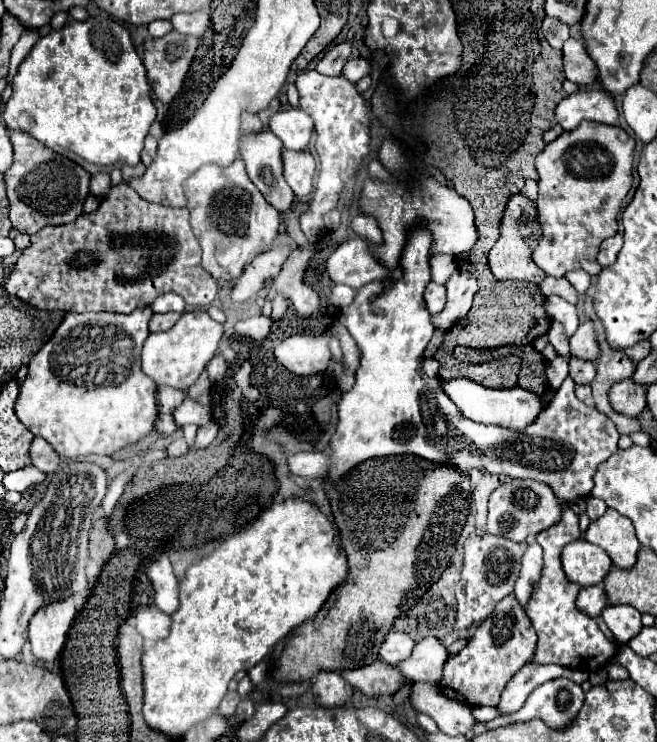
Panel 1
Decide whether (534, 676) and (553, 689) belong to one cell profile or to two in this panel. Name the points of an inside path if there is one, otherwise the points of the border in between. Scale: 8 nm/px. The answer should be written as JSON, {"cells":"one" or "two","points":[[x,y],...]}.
{"cells":"two","points":[[501,715],[507,716],[516,713],[522,708],[528,696],[538,686],[548,682],[548,680],[564,677],[580,685]]}

